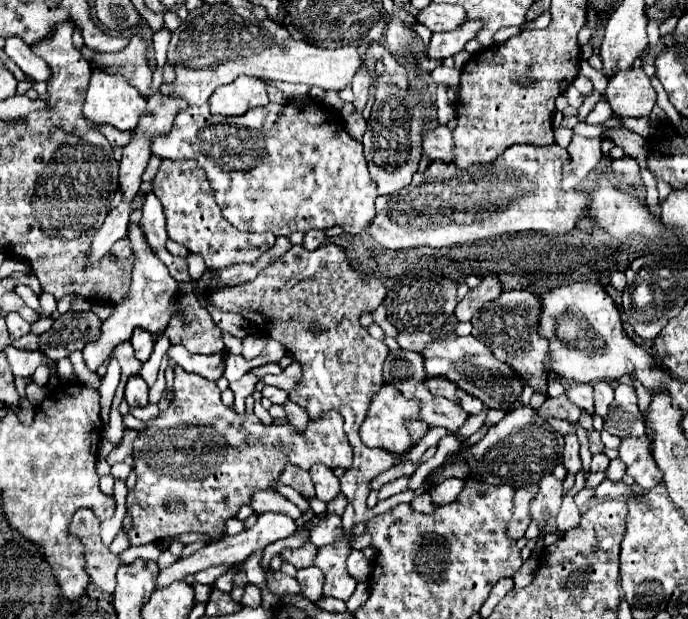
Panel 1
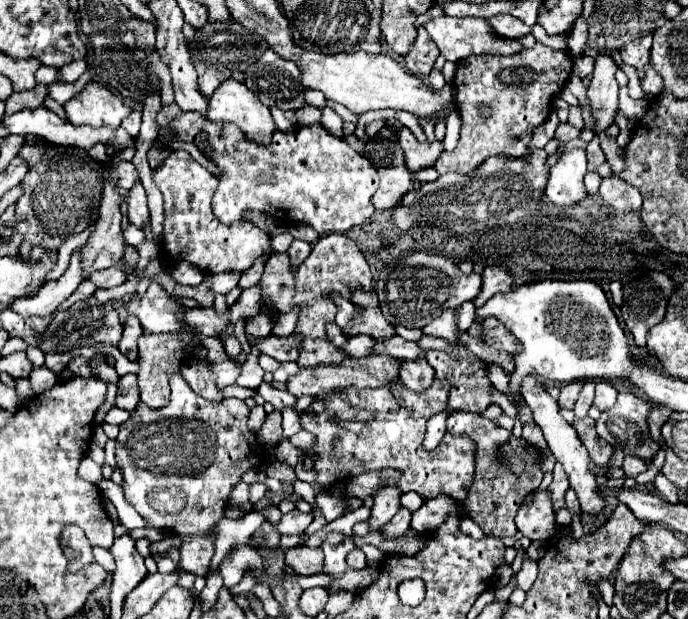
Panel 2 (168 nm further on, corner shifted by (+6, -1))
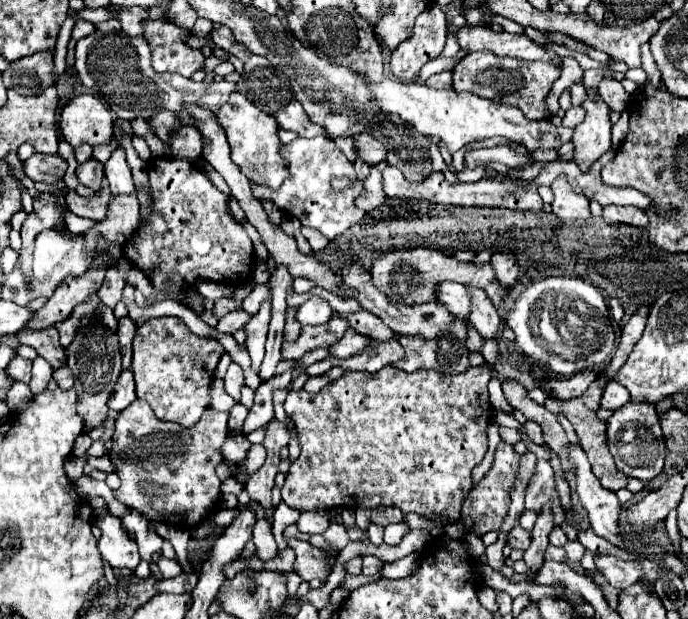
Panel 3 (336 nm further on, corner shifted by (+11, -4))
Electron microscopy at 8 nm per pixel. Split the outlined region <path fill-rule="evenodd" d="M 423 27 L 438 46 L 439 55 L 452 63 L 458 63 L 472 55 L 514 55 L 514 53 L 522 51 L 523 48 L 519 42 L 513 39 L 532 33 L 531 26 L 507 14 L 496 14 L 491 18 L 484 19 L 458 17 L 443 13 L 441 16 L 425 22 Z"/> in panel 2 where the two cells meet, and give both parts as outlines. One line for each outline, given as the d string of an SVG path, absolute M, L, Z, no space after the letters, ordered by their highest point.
M443 13L425 22L423 27L438 46L439 55L452 63L458 63L472 55L514 55L523 49L521 44L513 39L502 39L496 36L490 29L487 19L484 18L458 17Z
M496 14L487 19L490 29L502 39L515 39L532 33L531 26L507 14Z

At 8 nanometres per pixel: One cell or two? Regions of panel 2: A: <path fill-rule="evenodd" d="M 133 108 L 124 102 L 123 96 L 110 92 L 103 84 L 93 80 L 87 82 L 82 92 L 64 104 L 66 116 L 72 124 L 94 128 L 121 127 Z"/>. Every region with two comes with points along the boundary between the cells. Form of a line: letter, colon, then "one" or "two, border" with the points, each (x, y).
A: one

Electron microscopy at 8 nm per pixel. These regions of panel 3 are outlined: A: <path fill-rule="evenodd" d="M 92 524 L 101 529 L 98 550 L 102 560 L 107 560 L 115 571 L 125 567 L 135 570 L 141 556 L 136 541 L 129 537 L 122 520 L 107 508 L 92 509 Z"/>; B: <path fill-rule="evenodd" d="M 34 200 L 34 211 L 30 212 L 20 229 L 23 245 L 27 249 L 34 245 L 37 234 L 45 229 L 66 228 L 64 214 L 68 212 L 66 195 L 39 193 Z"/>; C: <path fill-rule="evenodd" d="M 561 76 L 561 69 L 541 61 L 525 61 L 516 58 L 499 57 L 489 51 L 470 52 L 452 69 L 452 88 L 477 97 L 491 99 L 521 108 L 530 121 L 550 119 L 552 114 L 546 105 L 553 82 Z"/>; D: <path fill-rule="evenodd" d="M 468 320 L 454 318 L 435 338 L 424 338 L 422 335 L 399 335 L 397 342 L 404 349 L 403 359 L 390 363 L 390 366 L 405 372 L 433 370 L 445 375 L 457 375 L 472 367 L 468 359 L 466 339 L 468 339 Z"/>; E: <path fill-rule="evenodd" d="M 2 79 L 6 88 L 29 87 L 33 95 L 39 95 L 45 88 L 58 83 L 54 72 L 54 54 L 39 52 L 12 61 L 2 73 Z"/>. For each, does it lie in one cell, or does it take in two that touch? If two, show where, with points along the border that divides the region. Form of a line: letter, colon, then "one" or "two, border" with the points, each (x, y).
A: one
B: one
C: one
D: one
E: one

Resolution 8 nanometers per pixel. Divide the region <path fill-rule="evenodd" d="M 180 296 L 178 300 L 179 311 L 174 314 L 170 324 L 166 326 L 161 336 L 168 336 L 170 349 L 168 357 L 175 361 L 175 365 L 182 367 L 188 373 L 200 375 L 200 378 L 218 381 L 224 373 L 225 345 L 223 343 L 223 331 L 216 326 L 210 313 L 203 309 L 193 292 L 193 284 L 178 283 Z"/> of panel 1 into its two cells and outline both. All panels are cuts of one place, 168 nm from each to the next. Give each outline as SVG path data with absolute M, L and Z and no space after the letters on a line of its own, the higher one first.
M178 284L181 294L179 311L174 314L161 336L168 336L171 345L184 346L190 353L213 355L223 352L223 331L198 302L193 284Z
M171 345L167 351L168 357L175 361L175 365L182 367L188 373L200 375L200 378L218 381L224 373L226 363L225 352L213 355L190 353L180 345Z

